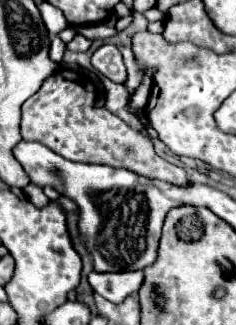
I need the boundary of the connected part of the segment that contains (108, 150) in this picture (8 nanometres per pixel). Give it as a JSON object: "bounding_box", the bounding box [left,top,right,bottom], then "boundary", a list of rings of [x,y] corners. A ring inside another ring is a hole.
{"bounding_box":[21,68,185,184],"boundary":[[[59,68],[57,72],[53,72],[41,84],[41,88],[23,104],[21,136],[25,140],[45,144],[67,160],[107,164],[114,168],[131,168],[147,178],[185,184],[185,170],[157,156],[153,142],[147,134],[131,128],[109,110],[93,106],[97,97],[95,84],[89,78],[83,78],[87,78],[87,74],[71,68]]]}

